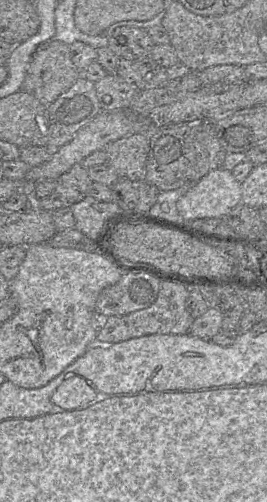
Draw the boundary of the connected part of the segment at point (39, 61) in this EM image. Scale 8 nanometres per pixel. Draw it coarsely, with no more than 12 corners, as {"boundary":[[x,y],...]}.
{"boundary":[[70,45],[33,53],[21,90],[49,105],[80,76]]}

